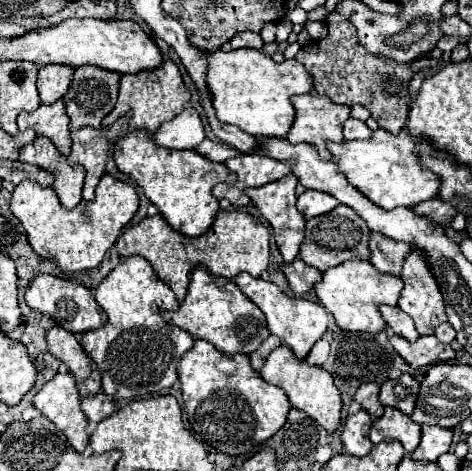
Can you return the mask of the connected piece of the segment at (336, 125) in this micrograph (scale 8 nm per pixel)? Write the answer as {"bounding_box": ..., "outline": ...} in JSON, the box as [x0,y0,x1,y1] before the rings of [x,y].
{"bounding_box":[288,94,350,160],"outline":[[[302,94],[292,98],[296,120],[288,132],[288,142],[310,142],[318,148],[322,160],[334,156],[326,150],[326,142],[344,142],[344,122],[350,118],[350,108],[330,102],[320,94]]]}

